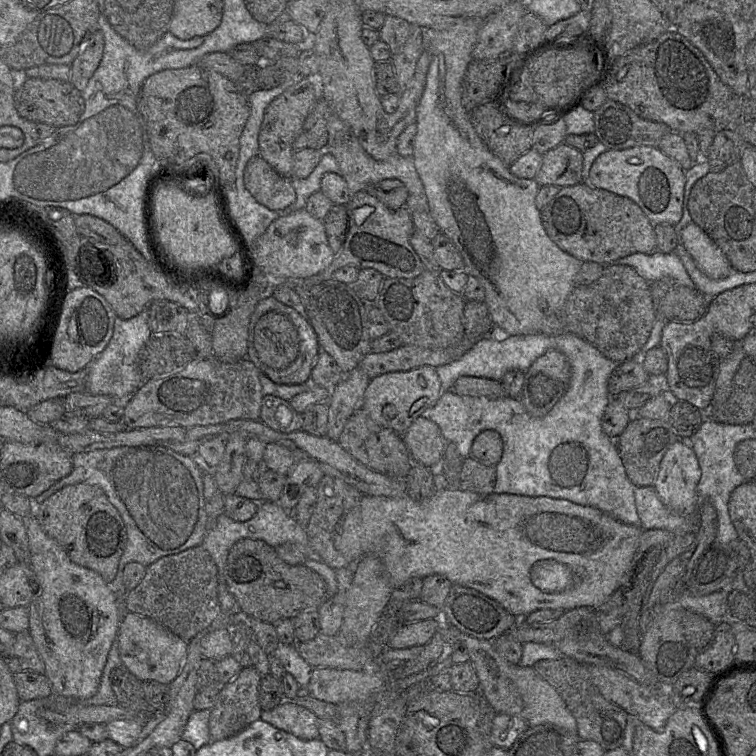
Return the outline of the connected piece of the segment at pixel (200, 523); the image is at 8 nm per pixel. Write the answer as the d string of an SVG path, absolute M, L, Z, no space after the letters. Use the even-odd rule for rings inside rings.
M150 445L120 446L77 453L72 455L72 463L73 469L68 476L53 484L34 499L40 504L65 486L85 483L101 488L110 503L117 509L124 521L127 539L117 574L109 585L120 606L122 619L125 614L123 603L129 592L123 580L123 570L127 563L138 562L147 568L162 557L178 554L201 545L209 529L209 518L204 500L204 472L200 467L199 460L194 456L182 455L163 446Z

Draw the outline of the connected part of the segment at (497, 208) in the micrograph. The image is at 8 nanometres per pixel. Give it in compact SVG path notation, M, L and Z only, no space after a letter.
M468 18L466 20L464 20L463 22L461 22L460 24L454 25L452 27L450 27L449 29L445 29L445 30L437 30L437 29L431 29L431 28L423 28L424 29L424 50L428 51L431 55L431 63L427 72L427 76L426 76L426 84L425 84L425 88L424 88L424 92L423 95L421 97L421 100L417 106L417 111L416 111L416 125L417 125L417 132L416 132L416 137L415 137L415 142L414 142L414 153L413 153L413 161L414 161L414 165L415 165L415 169L421 179L421 182L423 184L424 190L425 190L425 195L428 201L428 206L429 206L429 214L432 217L432 219L434 220L434 222L436 223L436 225L439 228L439 231L443 234L446 235L446 237L448 237L456 246L456 248L458 249L460 255L462 256L463 262L464 262L464 271L466 271L466 273L468 275L473 275L474 277L476 277L478 279L478 281L480 282L480 284L482 285L482 287L484 288L485 291L485 296L484 296L484 302L488 308L488 311L490 313L491 319L493 321L494 324L494 328L497 328L498 331L500 331L501 333L503 333L506 336L513 336L513 335L528 335L528 334L545 334L545 335L559 335L559 334L570 334L570 333L564 333L564 331L562 331L561 329L561 324L560 322L557 320L557 311L564 305L566 299L568 298L569 294L572 292L573 288L575 287L575 276L578 273L578 271L580 270L580 267L582 266L583 262L580 261L579 259L573 257L572 255L564 252L563 250L561 250L547 235L543 225L542 225L542 221L541 221L541 213L540 211L537 209L536 205L535 205L535 199L536 196L539 192L539 188L540 186L538 185L538 183L535 181L535 179L522 179L522 178L518 178L516 176L514 176L511 171L510 171L510 166L506 165L501 159L499 159L496 155L494 155L485 145L485 143L483 142L483 140L480 138L480 136L477 134L477 132L475 131L475 128L472 124L471 121L471 115L470 113L468 113L464 106L462 105L462 88L463 88L463 80L464 80L464 76L465 73L467 71L468 65L470 64L470 62L473 60L472 57L472 52L473 49L475 47L475 44L477 42L477 36L478 36L478 31L481 27L481 25L483 24L483 20L480 20L478 18Z

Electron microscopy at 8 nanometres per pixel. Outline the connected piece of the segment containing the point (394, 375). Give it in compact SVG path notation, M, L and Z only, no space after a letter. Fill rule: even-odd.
M434 367L384 373L370 380L362 409L376 424L402 436L416 418L437 402L441 393L442 385Z

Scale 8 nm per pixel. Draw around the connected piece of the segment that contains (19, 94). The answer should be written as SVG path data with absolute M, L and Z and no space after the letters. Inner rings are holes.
M27 78L14 92L14 104L18 113L31 121L61 128L78 122L85 109L82 92L69 81L56 79Z

